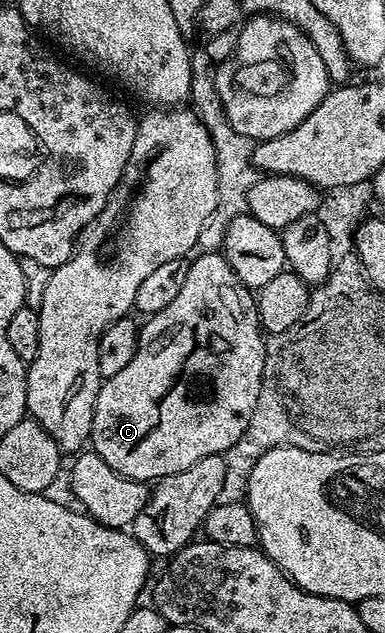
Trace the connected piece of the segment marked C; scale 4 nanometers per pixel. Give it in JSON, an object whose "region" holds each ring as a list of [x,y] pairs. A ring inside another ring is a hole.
{"region":[[[222,253],[203,254],[200,258],[194,258],[190,259],[189,276],[185,276],[185,285],[181,288],[180,294],[166,308],[161,308],[161,312],[150,315],[142,323],[137,352],[133,352],[133,360],[129,360],[129,365],[122,372],[117,372],[117,376],[106,379],[100,385],[97,404],[93,408],[90,449],[95,450],[97,456],[101,456],[101,460],[105,460],[105,464],[109,464],[109,468],[113,468],[113,472],[117,472],[129,480],[154,484],[160,478],[173,476],[173,472],[185,472],[185,468],[189,468],[189,464],[197,464],[197,460],[201,460],[205,456],[226,455],[227,450],[233,448],[233,444],[237,444],[237,440],[241,440],[245,428],[249,428],[249,420],[253,420],[253,408],[257,408],[257,396],[261,396],[261,380],[265,372],[267,344],[265,331],[259,325],[256,295],[245,284],[241,284],[241,280],[237,280],[233,268],[229,268]]]}

